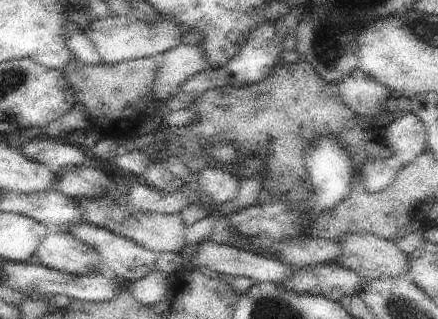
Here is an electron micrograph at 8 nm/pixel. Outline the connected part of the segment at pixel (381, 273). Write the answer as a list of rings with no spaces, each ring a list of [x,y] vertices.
[[[374,234],[349,235],[341,244],[342,255],[337,263],[361,274],[367,280],[405,276],[410,269],[410,260],[395,241],[385,240]]]

